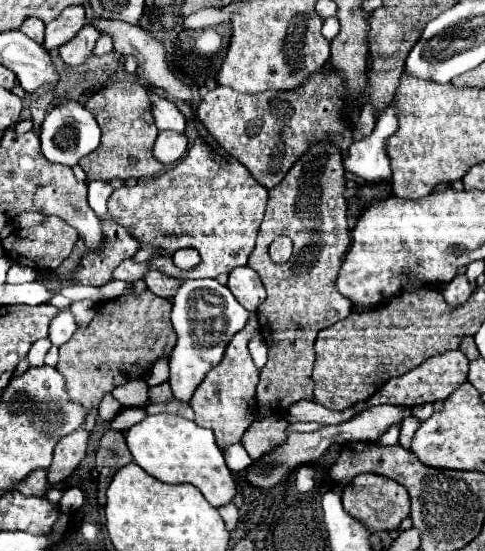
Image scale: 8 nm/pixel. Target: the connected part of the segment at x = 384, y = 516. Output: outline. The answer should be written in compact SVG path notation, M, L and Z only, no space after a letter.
M361 473L343 489L343 509L367 525L369 531L399 531L403 519L409 517L409 493L403 485L375 473Z

